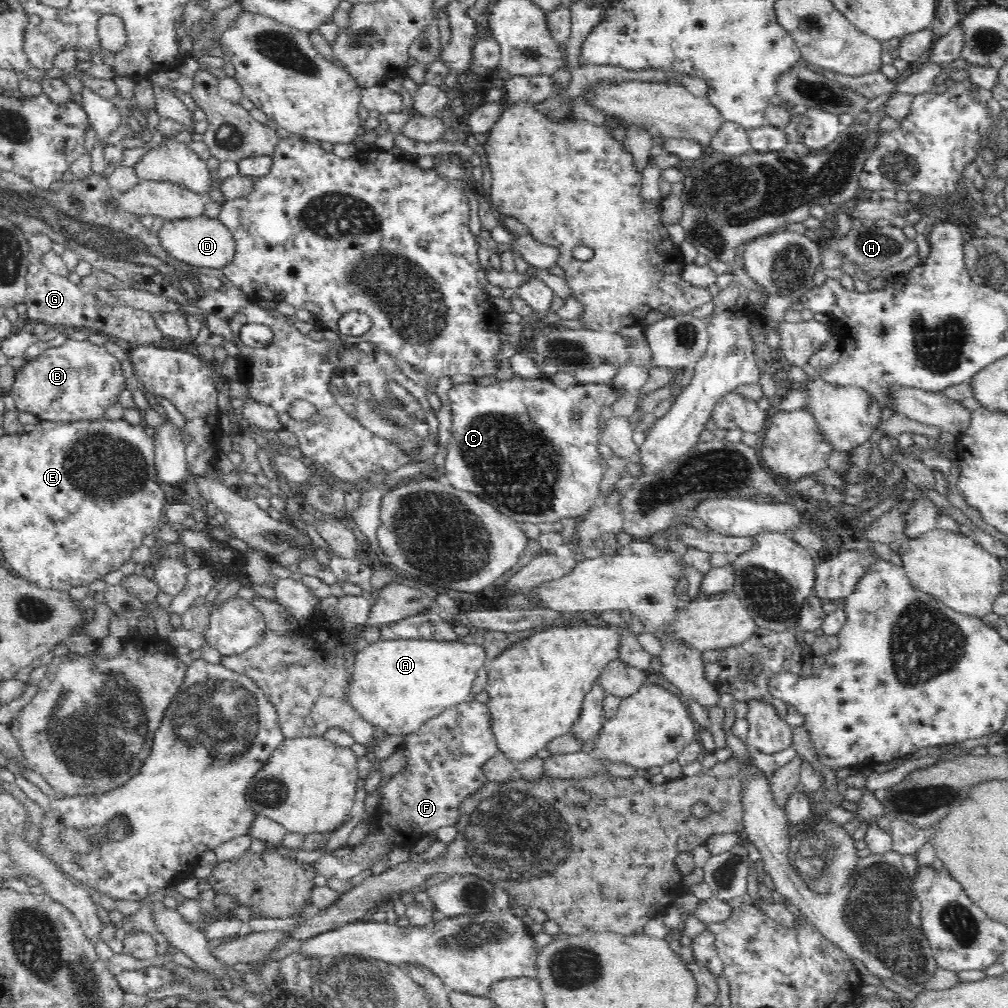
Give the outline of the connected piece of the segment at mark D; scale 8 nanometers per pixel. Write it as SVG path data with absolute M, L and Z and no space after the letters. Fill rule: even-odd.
M204 214L191 219L164 221L157 232L159 243L172 259L197 268L222 269L234 260L234 239L231 232L216 218Z

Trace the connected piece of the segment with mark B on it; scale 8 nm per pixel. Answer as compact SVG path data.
M68 338L63 346L48 348L36 359L30 359L17 370L10 395L16 403L19 412L30 412L36 415L40 422L50 423L96 423L106 419L106 412L120 404L120 394L126 390L126 378L120 367L120 360L106 351L105 346L97 346L88 340Z

